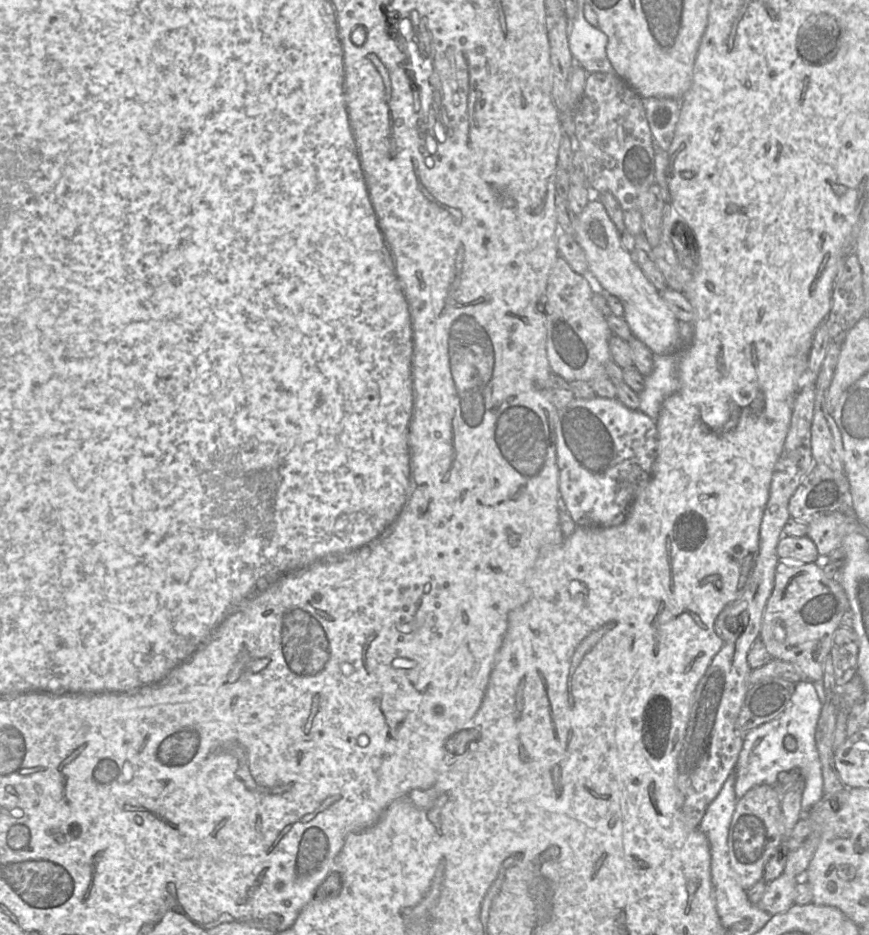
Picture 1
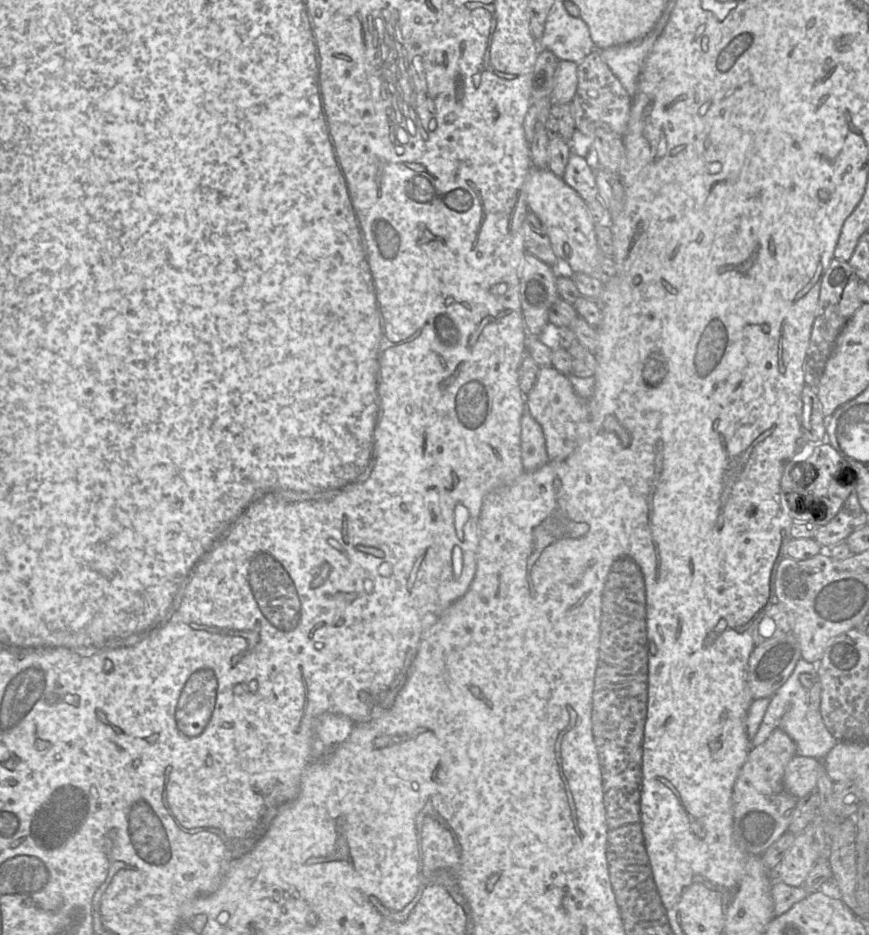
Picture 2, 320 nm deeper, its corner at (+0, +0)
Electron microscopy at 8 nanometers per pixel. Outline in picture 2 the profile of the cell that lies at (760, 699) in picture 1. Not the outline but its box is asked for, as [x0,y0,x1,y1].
[747,632,801,700]

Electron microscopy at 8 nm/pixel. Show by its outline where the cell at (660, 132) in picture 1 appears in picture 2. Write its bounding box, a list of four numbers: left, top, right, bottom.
[598,16,665,98]

